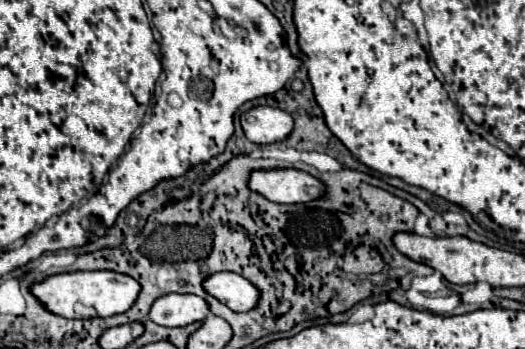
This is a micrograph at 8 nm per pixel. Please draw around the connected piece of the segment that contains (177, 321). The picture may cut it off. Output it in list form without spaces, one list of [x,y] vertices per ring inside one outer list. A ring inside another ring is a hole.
[[[169,293],[157,299],[151,307],[151,321],[165,327],[185,327],[195,321],[203,321],[211,315],[209,303],[199,295],[189,293]]]

